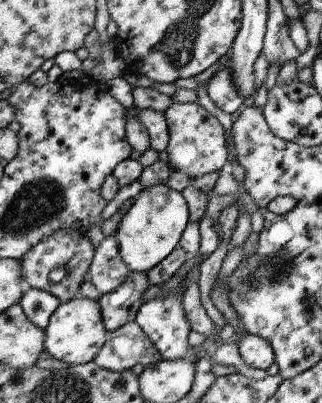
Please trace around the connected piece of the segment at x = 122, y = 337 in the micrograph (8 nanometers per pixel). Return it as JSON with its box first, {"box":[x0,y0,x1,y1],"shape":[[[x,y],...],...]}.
{"box":[93,322,162,372],"shape":[[[127,322],[119,329],[107,333],[107,341],[93,360],[103,369],[122,372],[136,364],[149,367],[162,360],[160,351],[138,323]]]}

